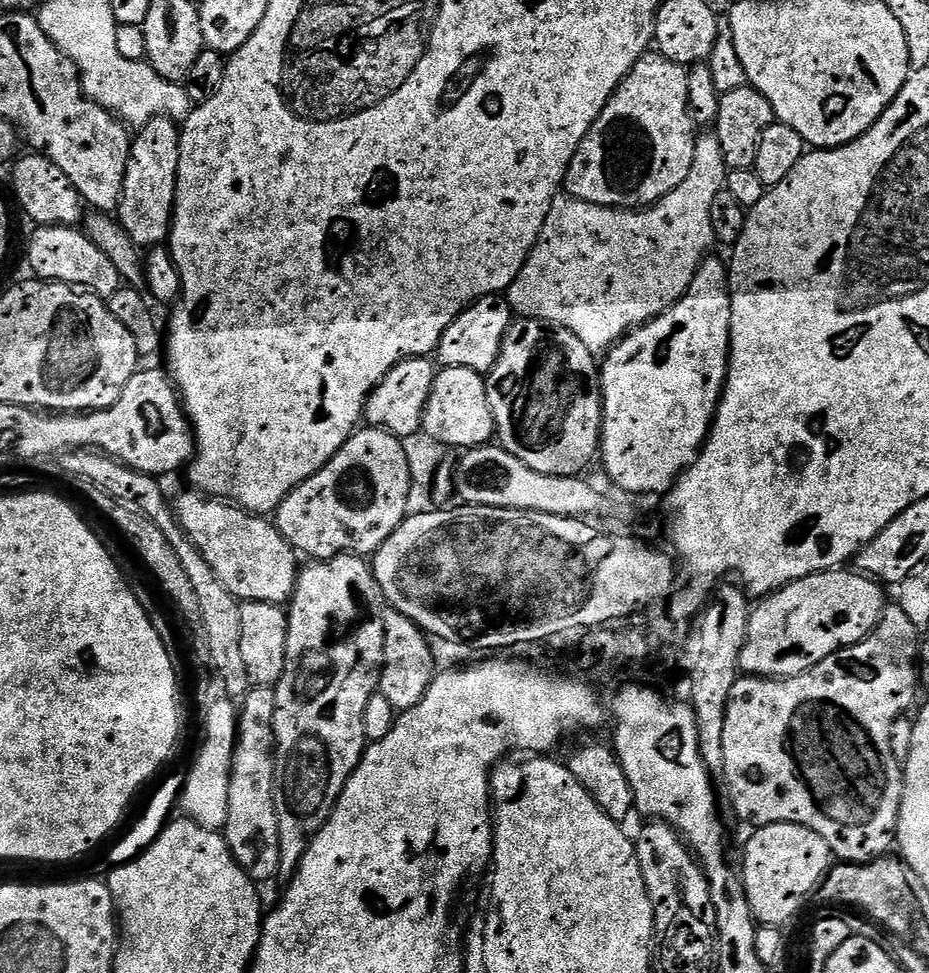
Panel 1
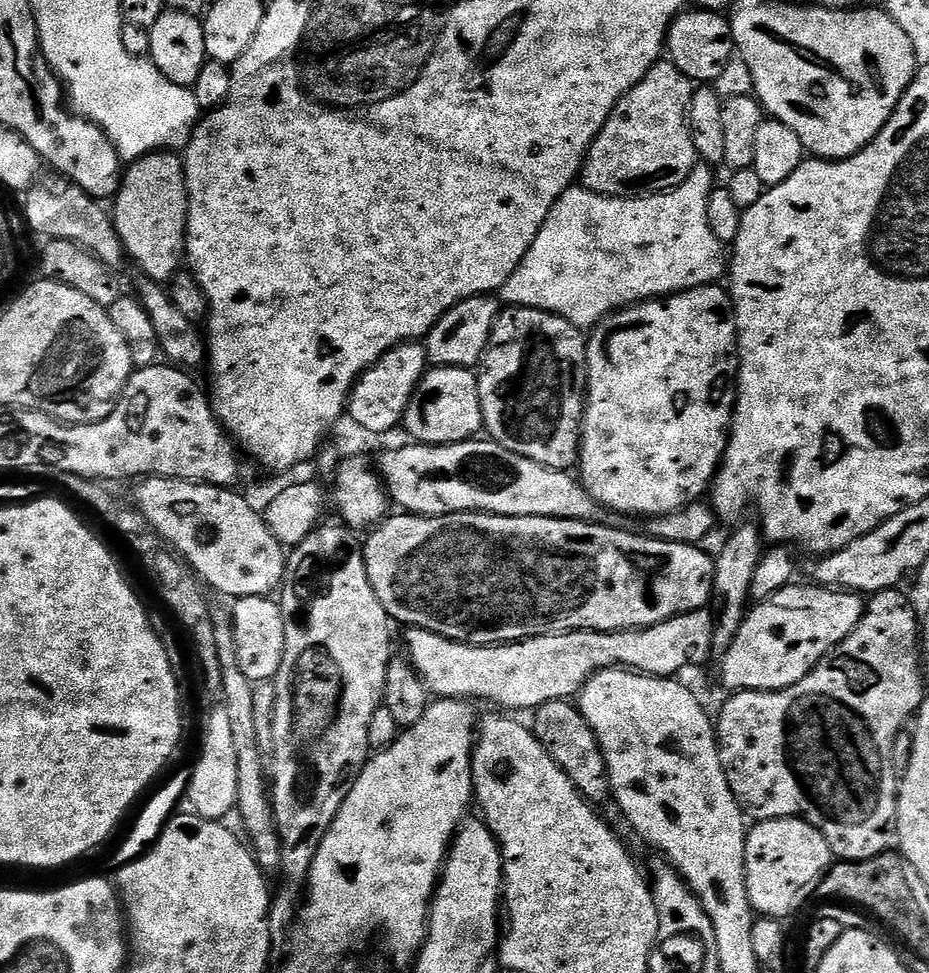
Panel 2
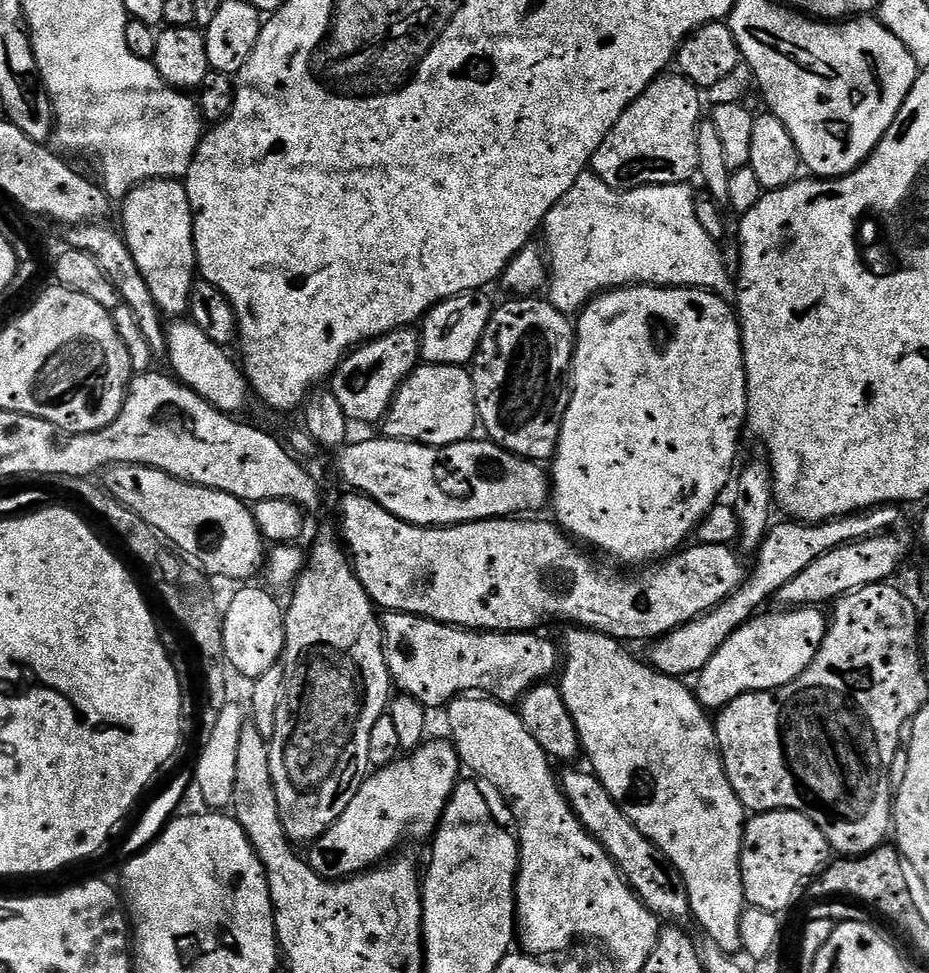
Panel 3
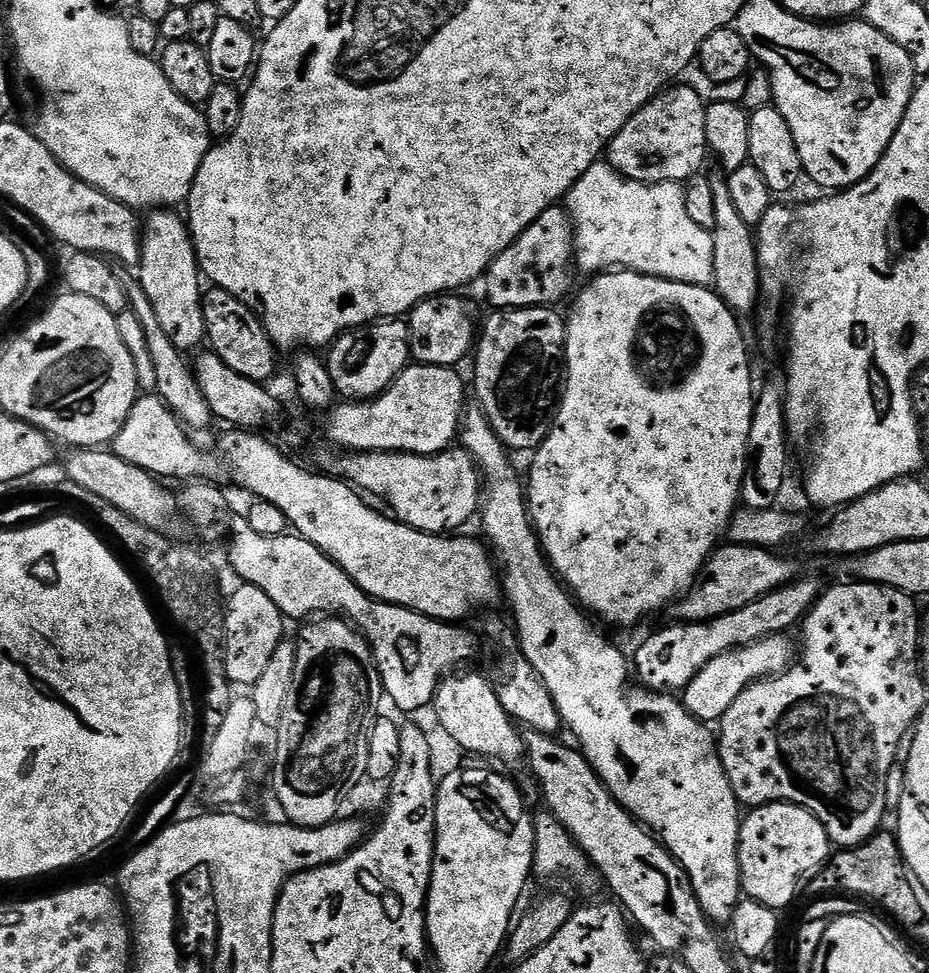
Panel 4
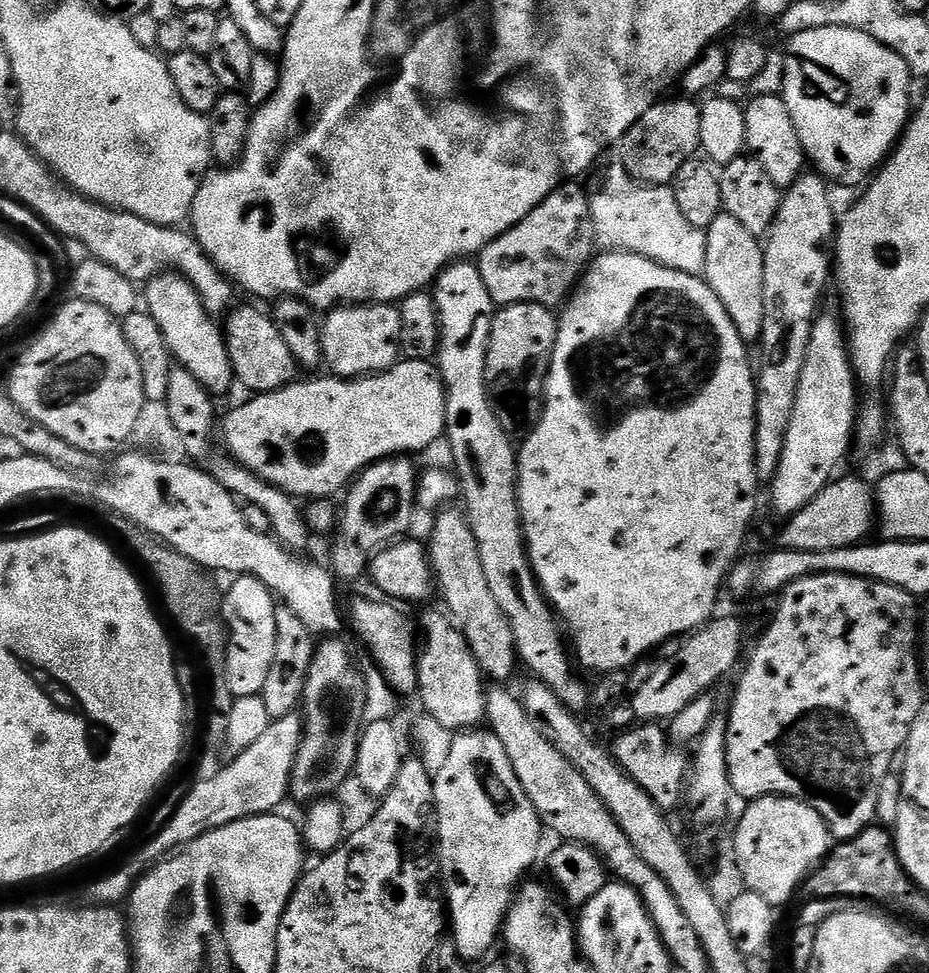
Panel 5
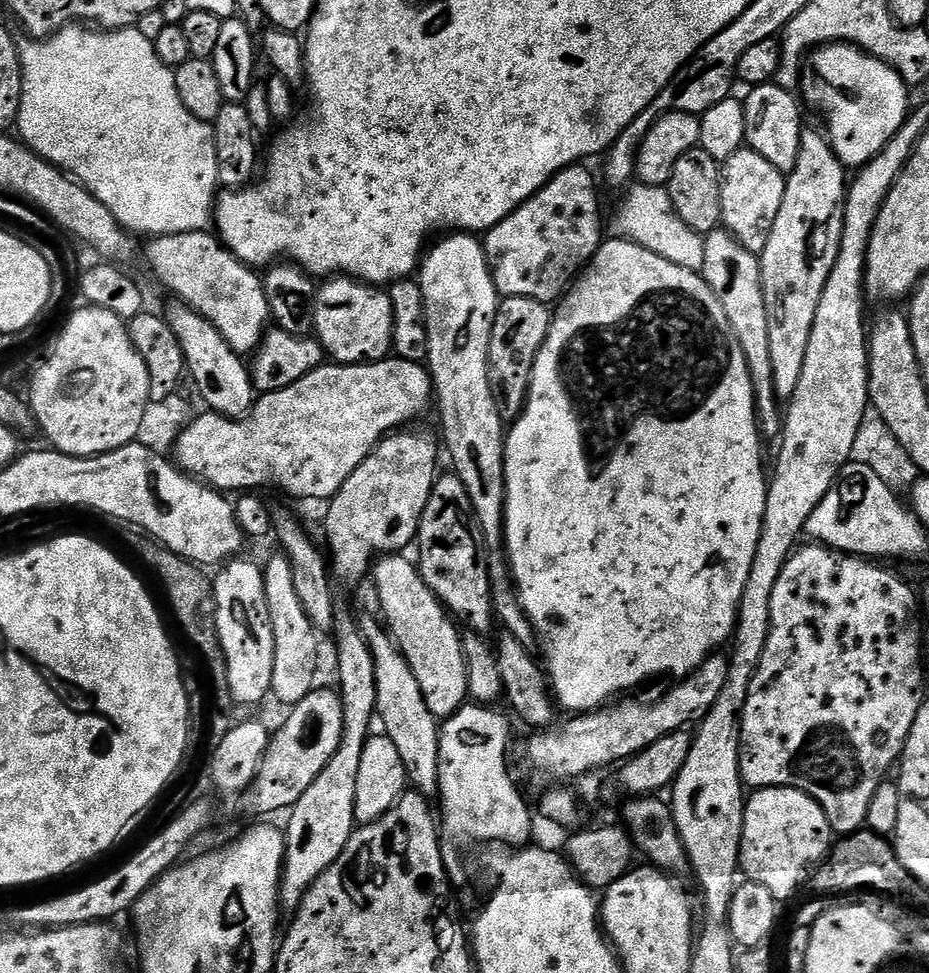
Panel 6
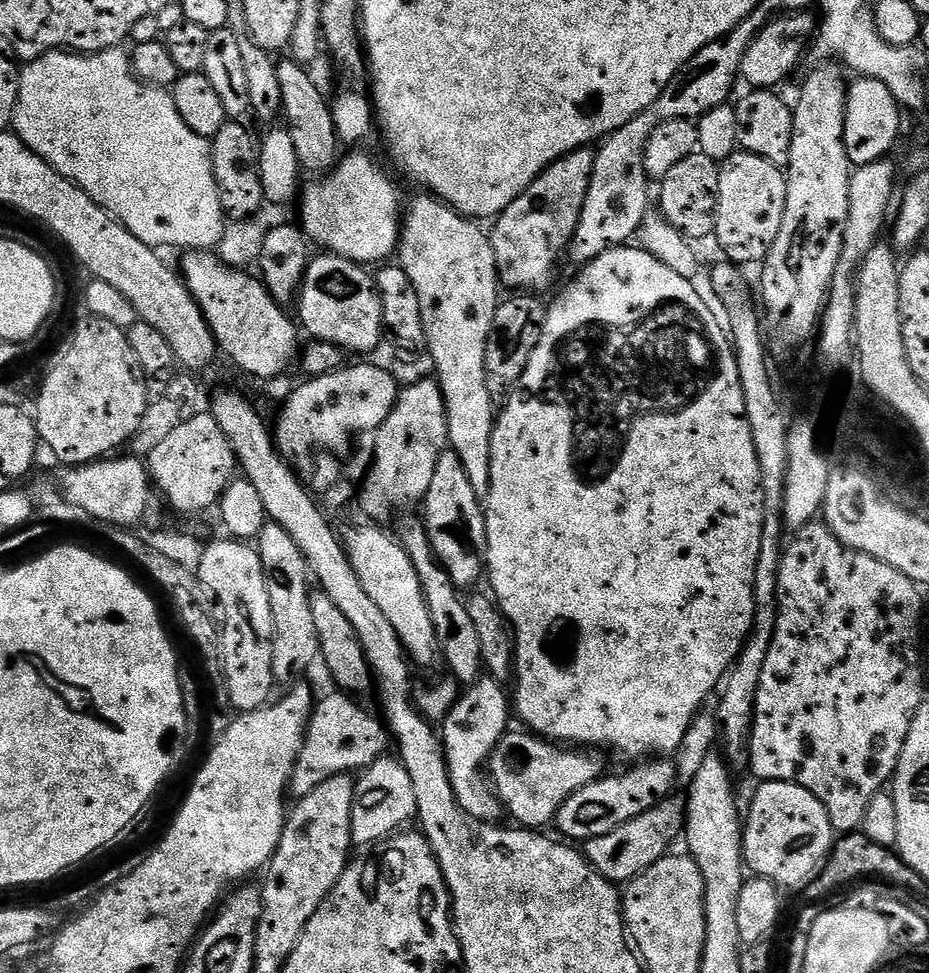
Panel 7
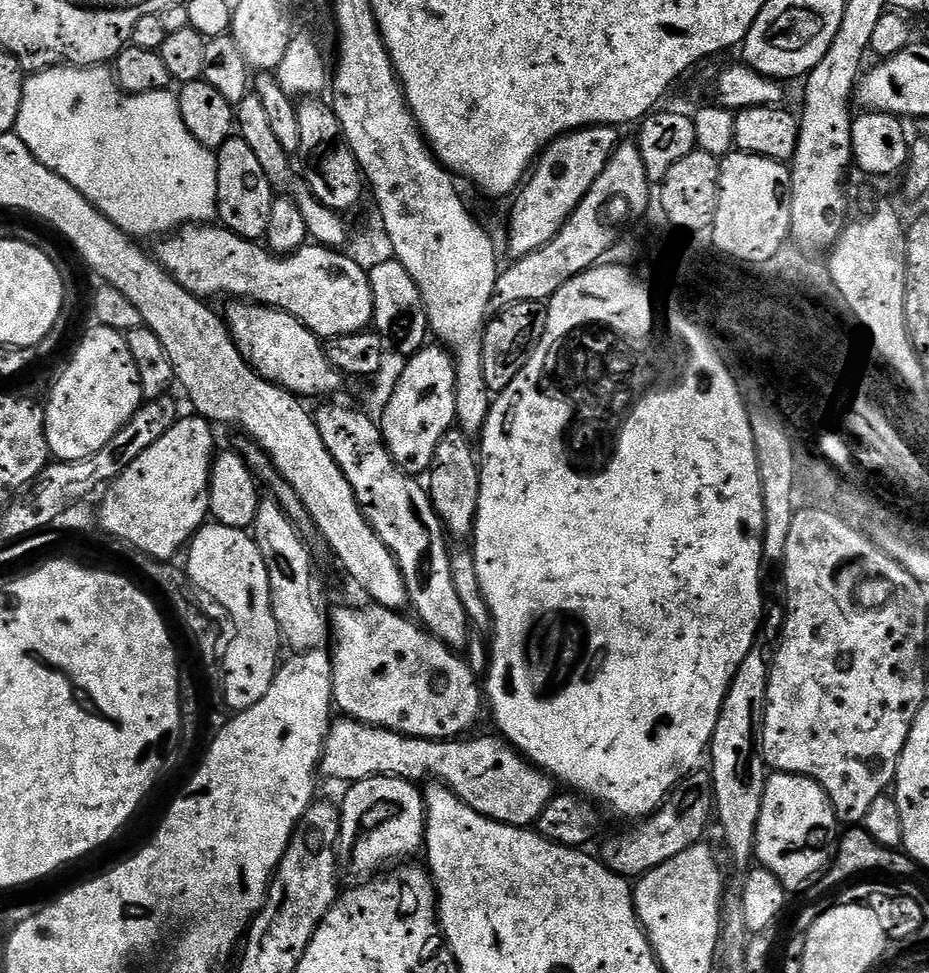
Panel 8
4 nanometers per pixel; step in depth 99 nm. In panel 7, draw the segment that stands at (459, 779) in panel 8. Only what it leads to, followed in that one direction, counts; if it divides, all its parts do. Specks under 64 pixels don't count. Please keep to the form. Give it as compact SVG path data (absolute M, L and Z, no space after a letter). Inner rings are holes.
M332 690L332 693L313 705L308 733L289 780L289 789L297 799L310 794L311 790L330 777L369 768L390 748L390 733L383 719L376 717L375 720L370 713L362 712L353 700L355 699L351 695L342 690ZM509 730L498 742L498 746L492 752L486 765L487 775L490 783L501 802L503 811L513 816L515 823L521 828L529 830L544 830L544 828L555 821L558 810L582 786L590 786L590 782L600 779L605 775L604 760L596 750L573 750L568 746L561 746L559 743L546 740L542 736L533 734L528 730Z

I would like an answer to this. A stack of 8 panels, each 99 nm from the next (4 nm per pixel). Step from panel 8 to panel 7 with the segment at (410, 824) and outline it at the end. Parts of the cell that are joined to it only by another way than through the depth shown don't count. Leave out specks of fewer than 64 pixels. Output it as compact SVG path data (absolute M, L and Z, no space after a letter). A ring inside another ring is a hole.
M381 758L375 760L369 768L363 769L361 780L355 781L356 793L352 803L352 843L375 846L381 840L401 831L408 819L416 816L414 786L410 786L410 774L406 774L399 759Z

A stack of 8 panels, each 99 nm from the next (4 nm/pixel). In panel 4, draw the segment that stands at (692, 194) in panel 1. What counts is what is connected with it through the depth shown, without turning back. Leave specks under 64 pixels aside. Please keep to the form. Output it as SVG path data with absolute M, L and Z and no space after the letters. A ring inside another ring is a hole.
M597 162L578 178L566 197L566 211L576 237L576 266L582 273L600 274L605 270L624 269L643 276L657 276L683 284L709 287L714 278L714 242L711 231L693 222L686 211L686 198L679 183L643 184L625 180L606 162Z

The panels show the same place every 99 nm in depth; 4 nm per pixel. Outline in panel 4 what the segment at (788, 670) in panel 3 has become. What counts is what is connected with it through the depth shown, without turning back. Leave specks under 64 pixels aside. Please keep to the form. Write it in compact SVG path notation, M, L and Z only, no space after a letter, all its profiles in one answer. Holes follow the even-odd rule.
M788 634L768 636L756 644L748 644L745 648L735 648L733 652L722 654L714 658L705 668L696 675L682 692L684 708L696 720L705 722L719 722L734 706L734 698L742 694L742 690L757 680L767 680L788 671L794 663L794 648Z

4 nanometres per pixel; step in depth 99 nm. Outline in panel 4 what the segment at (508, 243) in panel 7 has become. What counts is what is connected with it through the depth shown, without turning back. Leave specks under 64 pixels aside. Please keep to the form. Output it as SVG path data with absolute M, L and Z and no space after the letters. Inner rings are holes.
M553 206L492 261L486 273L488 300L496 310L556 306L571 290L572 272L576 271L576 237L572 220L563 207Z

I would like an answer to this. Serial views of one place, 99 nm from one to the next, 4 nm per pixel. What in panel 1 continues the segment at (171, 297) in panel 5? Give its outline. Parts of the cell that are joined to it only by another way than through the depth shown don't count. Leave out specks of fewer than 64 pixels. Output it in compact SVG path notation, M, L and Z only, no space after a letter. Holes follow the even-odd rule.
M159 116L135 133L126 178L120 195L118 219L141 249L163 245L172 230L172 211L176 205L180 128L169 116Z

